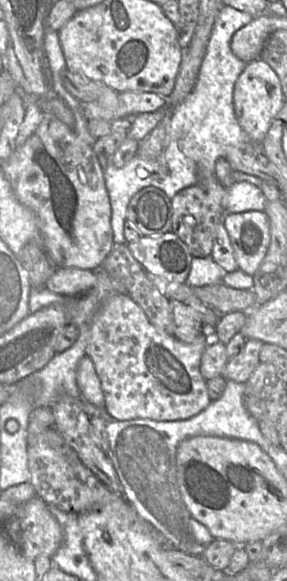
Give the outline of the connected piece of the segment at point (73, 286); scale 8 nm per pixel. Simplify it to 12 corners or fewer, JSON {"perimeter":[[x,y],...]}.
{"perimeter":[[54,268],[44,288],[76,297],[95,284],[94,270]]}

